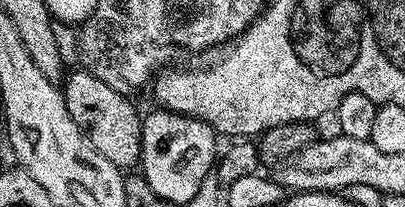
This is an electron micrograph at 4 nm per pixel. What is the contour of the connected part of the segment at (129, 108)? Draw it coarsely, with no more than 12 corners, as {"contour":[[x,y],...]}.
{"contour":[[87,70],[62,84],[70,118],[121,170],[135,169],[141,113]]}

